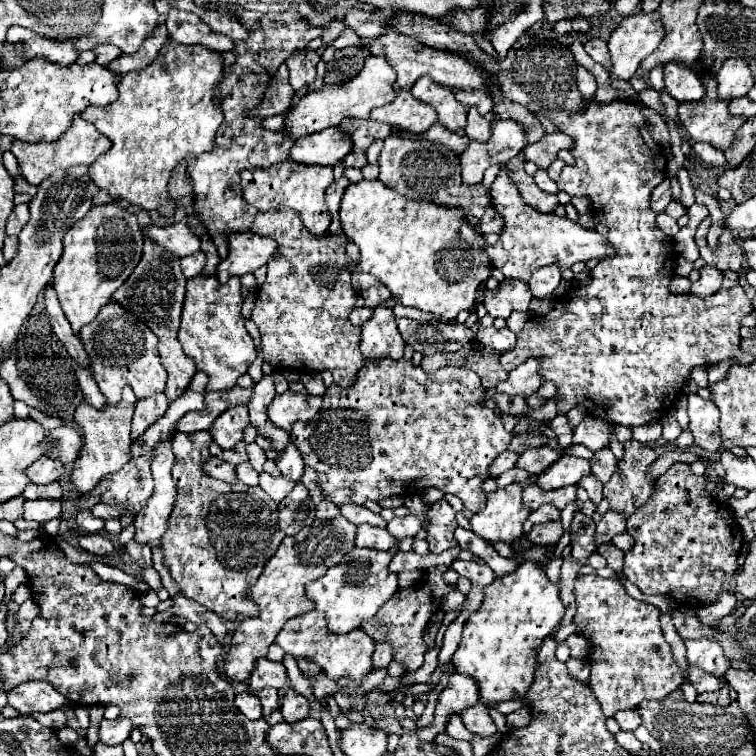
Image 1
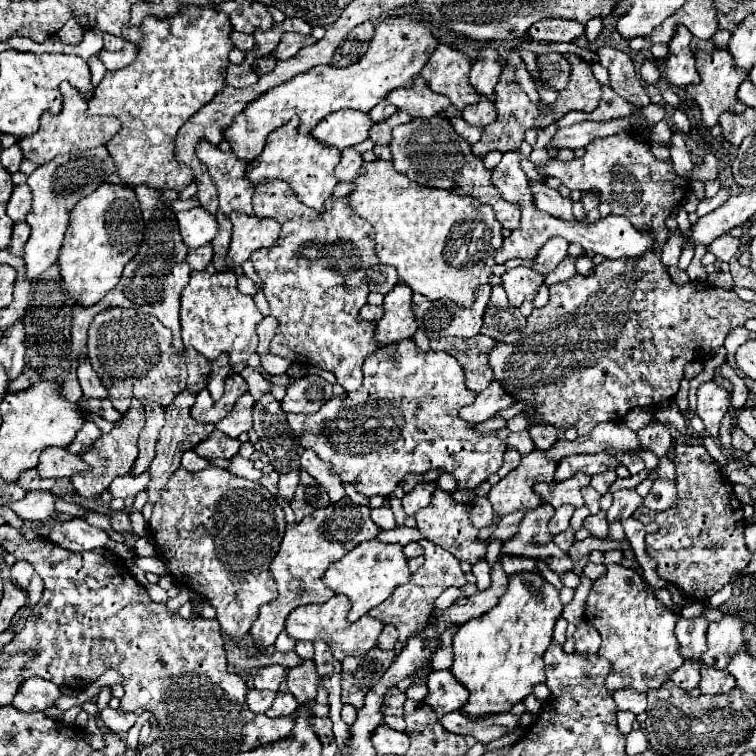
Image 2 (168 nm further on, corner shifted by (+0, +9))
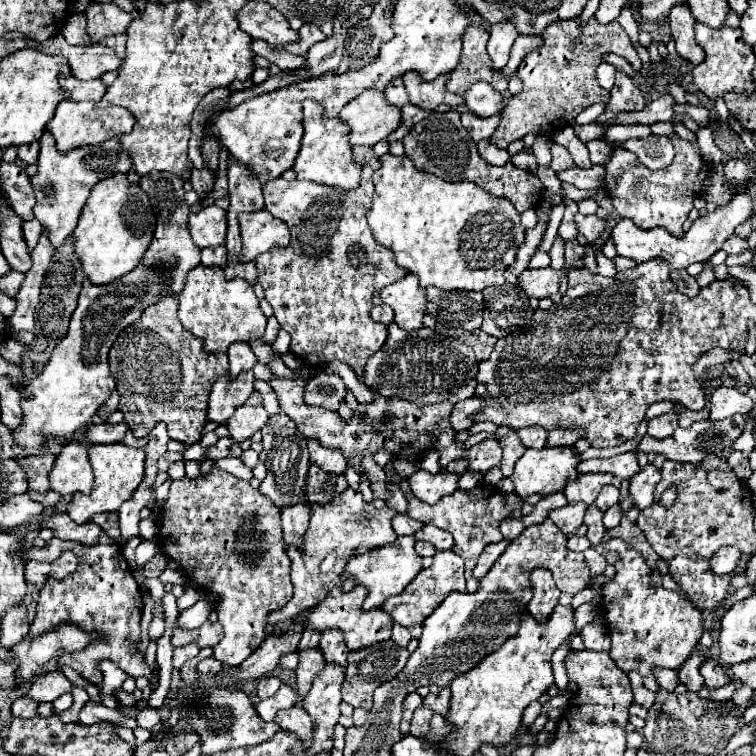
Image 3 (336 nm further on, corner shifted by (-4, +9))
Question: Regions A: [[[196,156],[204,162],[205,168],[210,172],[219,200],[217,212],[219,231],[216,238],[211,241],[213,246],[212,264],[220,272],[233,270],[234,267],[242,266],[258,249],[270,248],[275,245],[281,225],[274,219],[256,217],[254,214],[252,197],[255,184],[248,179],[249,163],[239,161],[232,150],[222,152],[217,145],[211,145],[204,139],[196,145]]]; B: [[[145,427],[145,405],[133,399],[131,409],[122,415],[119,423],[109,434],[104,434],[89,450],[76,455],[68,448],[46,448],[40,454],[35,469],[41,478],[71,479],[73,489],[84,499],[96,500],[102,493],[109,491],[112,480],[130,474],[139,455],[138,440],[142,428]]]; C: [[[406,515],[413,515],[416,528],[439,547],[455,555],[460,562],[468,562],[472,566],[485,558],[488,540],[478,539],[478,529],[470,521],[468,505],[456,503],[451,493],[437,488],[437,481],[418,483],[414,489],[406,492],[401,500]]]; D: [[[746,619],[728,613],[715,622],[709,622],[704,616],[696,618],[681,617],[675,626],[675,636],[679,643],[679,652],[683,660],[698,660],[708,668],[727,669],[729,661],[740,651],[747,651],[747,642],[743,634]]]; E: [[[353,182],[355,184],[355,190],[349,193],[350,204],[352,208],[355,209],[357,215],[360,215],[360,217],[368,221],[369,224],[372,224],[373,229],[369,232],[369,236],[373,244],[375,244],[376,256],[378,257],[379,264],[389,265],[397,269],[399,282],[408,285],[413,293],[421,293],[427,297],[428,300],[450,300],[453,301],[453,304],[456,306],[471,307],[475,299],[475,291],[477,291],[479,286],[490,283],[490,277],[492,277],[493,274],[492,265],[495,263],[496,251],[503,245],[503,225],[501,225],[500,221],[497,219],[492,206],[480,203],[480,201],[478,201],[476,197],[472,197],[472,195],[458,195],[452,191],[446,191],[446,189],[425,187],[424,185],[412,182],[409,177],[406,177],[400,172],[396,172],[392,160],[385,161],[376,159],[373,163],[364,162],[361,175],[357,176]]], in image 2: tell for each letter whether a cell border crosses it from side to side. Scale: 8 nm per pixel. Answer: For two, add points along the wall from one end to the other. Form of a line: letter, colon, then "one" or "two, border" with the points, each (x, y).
A: two, border (253, 214), (234, 210), (228, 216), (231, 227), (230, 242), (224, 260), (227, 269)
B: two, border (81, 455), (90, 468), (87, 471), (76, 473), (70, 478)
C: two, border (436, 487), (431, 494), (429, 503), (420, 508), (414, 515)
D: two, border (709, 622), (704, 633), (706, 648), (702, 653), (701, 660)
E: one

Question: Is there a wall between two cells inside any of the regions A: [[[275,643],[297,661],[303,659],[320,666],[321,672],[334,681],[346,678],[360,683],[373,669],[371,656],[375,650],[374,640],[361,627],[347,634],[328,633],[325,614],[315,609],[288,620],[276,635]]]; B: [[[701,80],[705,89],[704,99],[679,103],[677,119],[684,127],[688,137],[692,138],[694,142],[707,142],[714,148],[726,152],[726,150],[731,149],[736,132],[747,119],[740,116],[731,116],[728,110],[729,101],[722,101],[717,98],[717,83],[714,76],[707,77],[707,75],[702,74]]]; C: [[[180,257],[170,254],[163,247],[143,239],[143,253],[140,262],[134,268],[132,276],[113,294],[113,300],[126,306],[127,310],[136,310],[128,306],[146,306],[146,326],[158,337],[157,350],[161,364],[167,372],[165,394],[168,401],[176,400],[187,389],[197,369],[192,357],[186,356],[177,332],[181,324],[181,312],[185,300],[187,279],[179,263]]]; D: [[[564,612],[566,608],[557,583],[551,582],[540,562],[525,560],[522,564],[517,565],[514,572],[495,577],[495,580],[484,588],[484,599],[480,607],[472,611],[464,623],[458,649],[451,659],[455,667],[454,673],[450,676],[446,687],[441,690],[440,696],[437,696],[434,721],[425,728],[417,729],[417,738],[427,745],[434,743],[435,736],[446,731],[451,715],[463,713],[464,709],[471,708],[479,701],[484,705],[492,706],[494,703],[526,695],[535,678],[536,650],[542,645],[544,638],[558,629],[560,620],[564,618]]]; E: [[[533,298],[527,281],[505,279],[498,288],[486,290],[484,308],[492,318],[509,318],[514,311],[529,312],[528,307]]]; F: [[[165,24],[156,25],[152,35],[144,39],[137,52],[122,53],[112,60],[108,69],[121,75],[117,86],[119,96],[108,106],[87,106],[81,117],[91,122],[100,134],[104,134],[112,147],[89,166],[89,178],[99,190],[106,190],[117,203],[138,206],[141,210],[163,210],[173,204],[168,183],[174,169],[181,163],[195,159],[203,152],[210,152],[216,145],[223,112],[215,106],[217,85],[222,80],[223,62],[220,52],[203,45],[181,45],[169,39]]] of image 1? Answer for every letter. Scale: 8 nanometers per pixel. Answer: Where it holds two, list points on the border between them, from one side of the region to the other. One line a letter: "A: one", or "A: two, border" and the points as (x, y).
A: one
B: one
C: one
D: two, border (454, 671), (465, 673), (475, 680), (480, 700)
E: one
F: two, border (168, 38), (148, 65), (121, 75)

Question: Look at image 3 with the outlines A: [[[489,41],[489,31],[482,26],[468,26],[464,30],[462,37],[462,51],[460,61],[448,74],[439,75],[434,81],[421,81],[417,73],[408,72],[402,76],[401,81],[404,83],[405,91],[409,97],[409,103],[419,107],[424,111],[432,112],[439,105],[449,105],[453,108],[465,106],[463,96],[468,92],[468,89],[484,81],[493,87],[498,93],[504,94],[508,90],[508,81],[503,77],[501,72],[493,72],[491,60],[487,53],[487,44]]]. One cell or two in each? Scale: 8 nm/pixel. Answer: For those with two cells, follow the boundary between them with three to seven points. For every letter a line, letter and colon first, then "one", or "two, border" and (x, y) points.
A: two, border (448, 74), (445, 88), (452, 93), (462, 96)

